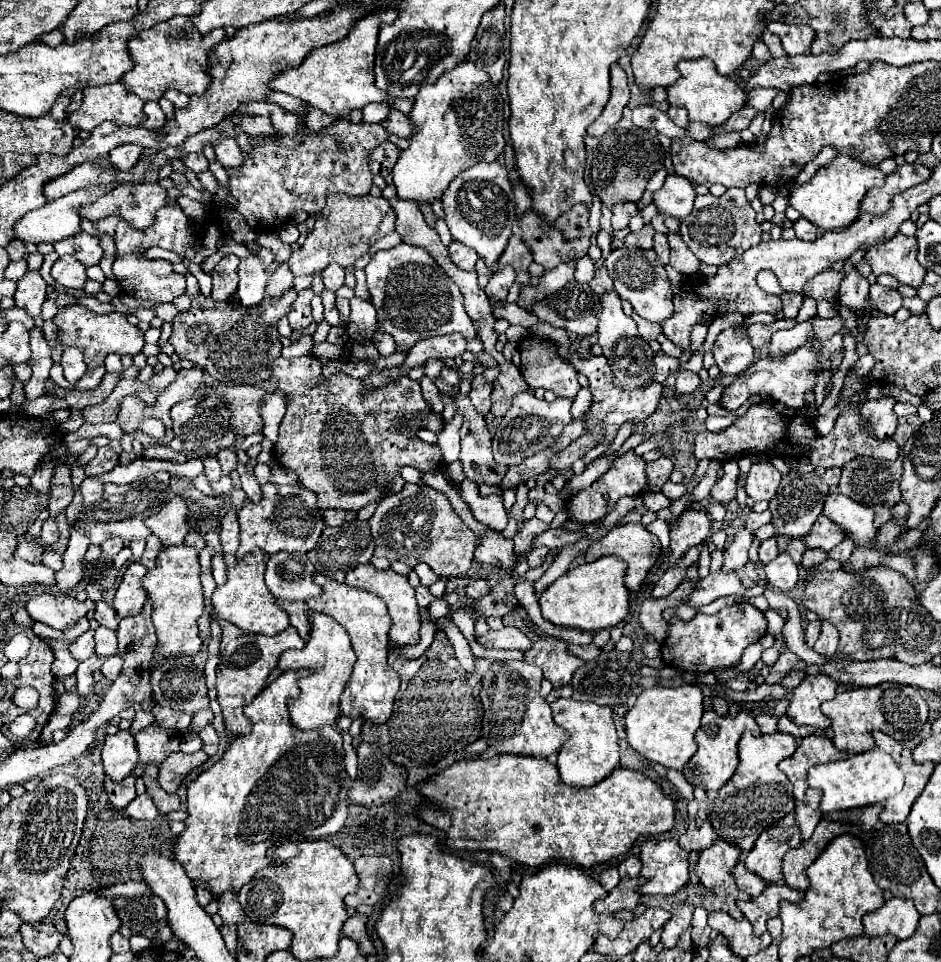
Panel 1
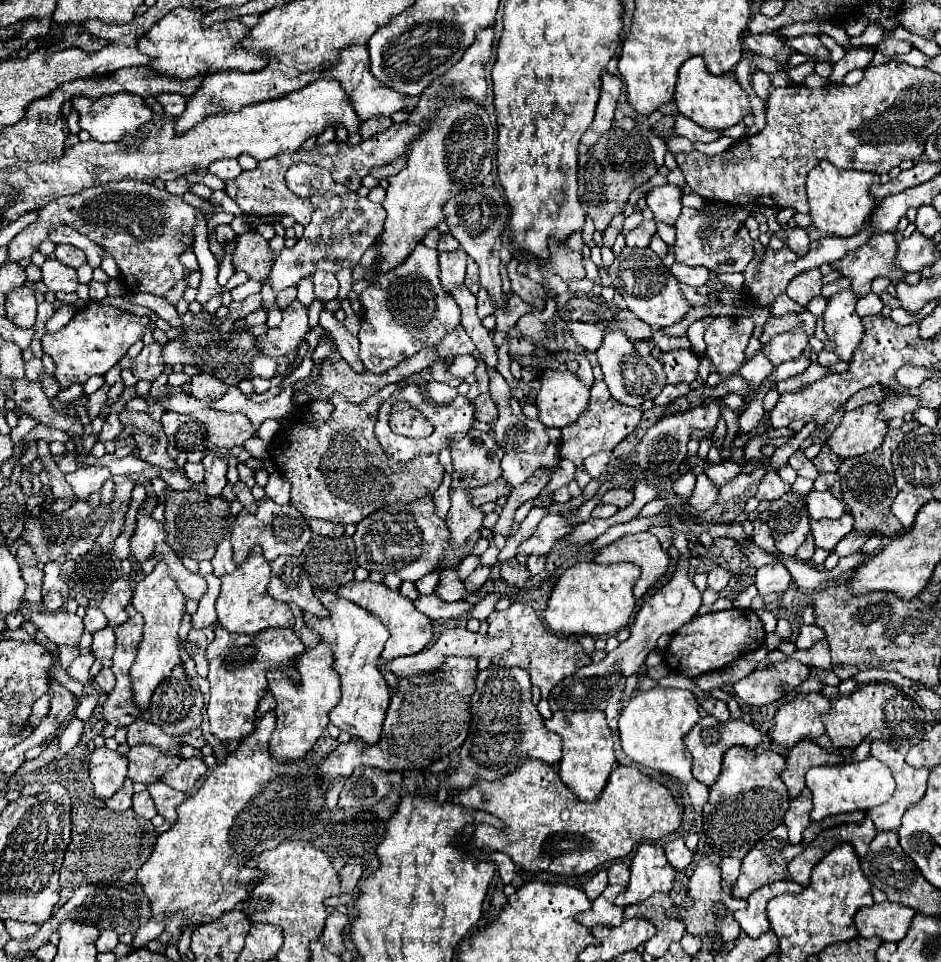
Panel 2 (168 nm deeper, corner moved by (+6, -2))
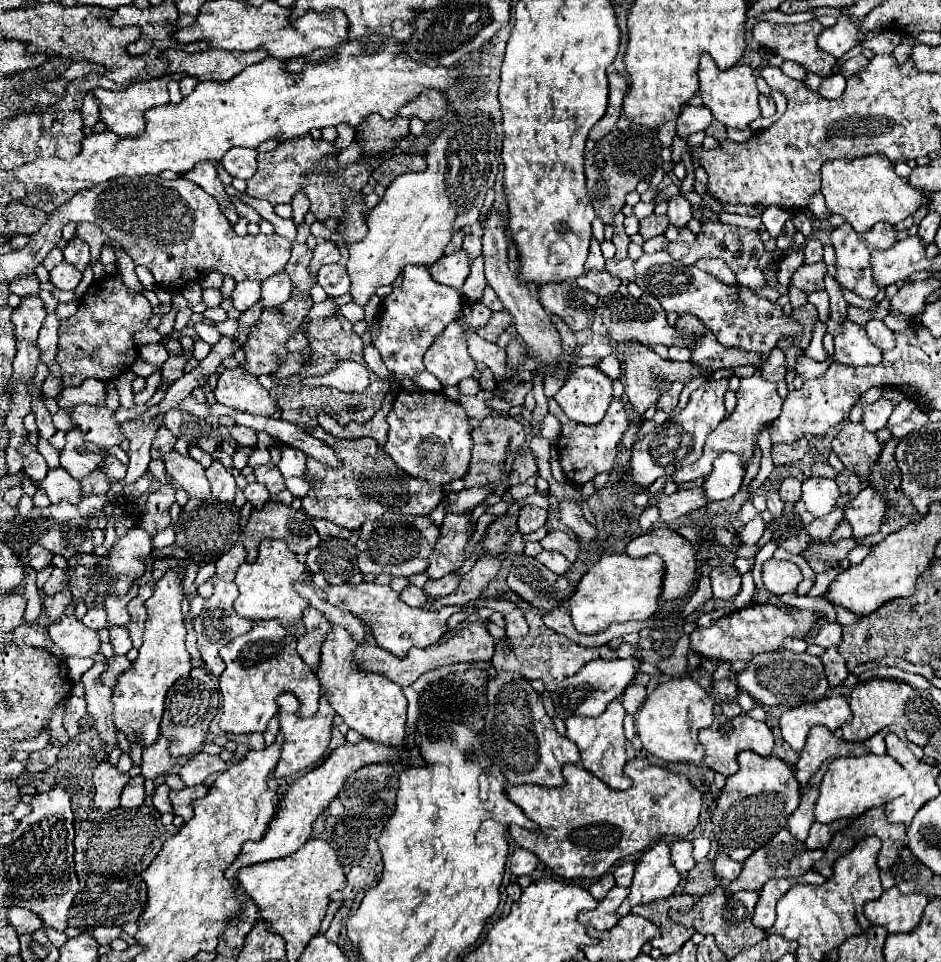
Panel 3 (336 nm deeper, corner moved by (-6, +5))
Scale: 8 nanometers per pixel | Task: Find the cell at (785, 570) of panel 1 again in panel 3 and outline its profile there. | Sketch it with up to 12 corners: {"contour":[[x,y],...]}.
{"contour":[[768,559],[764,587],[776,595],[792,593],[802,581],[792,561]]}

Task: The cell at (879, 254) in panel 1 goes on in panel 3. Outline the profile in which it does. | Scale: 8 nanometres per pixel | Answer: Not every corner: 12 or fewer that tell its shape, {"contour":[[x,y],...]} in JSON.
{"contour":[[848,223],[832,231],[836,281],[874,299],[870,257],[890,249],[896,229],[876,223],[858,233]]}

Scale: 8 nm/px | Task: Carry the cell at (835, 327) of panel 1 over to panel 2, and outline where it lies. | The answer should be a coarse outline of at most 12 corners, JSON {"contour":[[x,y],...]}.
{"contour":[[804,328],[774,336],[762,350],[772,366],[808,348]]}

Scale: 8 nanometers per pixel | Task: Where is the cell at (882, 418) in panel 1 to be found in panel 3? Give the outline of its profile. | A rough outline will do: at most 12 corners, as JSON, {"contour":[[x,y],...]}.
{"contour":[[846,421],[832,451],[864,477],[882,447],[862,421]]}

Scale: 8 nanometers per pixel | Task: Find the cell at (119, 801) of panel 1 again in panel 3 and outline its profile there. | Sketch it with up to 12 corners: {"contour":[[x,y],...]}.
{"contour":[[136,775],[124,787],[120,805],[136,809],[144,803],[144,779]]}

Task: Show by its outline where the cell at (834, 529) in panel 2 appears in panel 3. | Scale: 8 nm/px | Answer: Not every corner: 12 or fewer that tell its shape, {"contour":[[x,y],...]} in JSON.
{"contour":[[866,487],[846,505],[852,537],[878,531],[884,501]]}

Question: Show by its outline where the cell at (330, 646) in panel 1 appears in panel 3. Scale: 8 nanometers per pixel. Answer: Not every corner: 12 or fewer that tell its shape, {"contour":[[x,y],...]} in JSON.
{"contour":[[330,691],[318,713],[298,715],[294,693],[278,697],[284,733],[276,779],[314,769],[326,755],[332,719]]}

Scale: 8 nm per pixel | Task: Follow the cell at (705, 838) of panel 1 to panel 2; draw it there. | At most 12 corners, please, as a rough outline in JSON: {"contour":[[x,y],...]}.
{"contour":[[684,838],[664,846],[666,858],[676,872],[692,864],[694,854]]}

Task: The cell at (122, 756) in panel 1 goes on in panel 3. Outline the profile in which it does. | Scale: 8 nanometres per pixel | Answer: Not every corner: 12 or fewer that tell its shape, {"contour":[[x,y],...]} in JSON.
{"contour":[[102,761],[94,771],[94,809],[120,807],[130,781],[116,765]]}

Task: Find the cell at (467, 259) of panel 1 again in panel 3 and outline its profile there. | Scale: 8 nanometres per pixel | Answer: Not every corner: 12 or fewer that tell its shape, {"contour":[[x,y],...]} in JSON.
{"contour":[[458,249],[430,265],[438,283],[460,291],[470,273],[468,253]]}

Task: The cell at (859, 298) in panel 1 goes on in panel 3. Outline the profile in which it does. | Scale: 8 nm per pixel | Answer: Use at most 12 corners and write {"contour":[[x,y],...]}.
{"contour":[[840,323],[834,335],[838,363],[878,365],[882,351],[868,339],[866,327]]}

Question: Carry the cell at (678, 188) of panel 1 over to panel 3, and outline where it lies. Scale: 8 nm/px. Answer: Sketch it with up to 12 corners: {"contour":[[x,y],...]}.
{"contour":[[682,195],[668,199],[668,217],[676,227],[692,219],[692,205]]}

